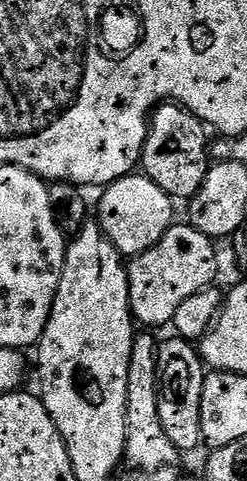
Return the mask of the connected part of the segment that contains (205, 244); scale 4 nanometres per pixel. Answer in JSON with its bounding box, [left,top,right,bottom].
[126,225,218,329]

